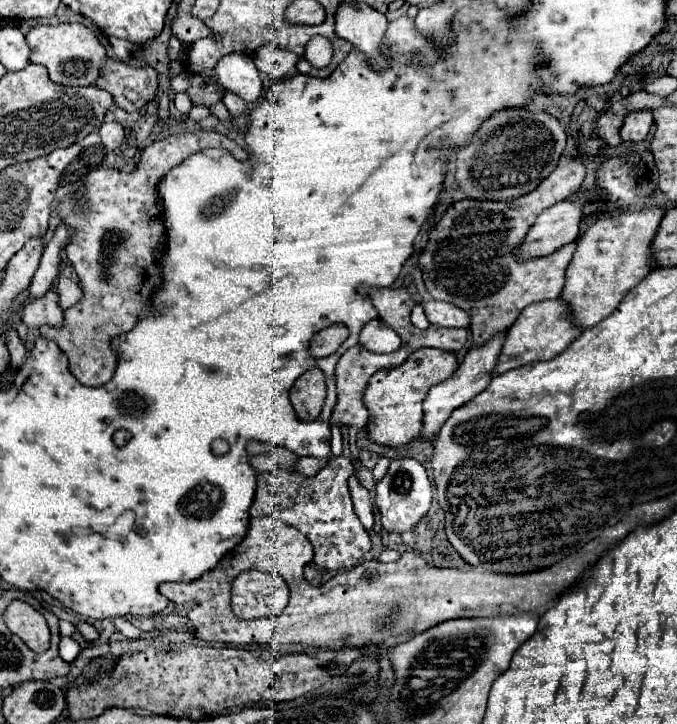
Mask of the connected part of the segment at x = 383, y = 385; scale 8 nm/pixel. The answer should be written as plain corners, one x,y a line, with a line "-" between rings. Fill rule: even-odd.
424,348
410,354
410,358
396,366
396,368
384,368
378,370
364,392
364,404
368,406
370,420
368,420
368,436
376,444
384,446
404,446
410,440
418,438
422,432
422,402
428,394
428,390
434,384
444,382
454,370
458,368
458,360
454,352
448,350
436,350
436,348

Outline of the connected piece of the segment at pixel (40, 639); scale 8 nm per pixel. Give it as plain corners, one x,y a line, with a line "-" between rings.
10,602
8,610
4,612
4,620
8,628
20,636
26,646
34,652
46,652
50,646
50,630
46,618
26,602

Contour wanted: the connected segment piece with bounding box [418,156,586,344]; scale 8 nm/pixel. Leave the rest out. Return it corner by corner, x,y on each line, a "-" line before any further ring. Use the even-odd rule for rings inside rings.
562,156
556,170
544,178
534,192
518,200
496,204
480,200
454,202
430,232
424,250
418,254
418,264
426,274
426,290
434,300
450,302
470,314
474,344
482,344
492,334
508,330
528,304
560,296
576,244
566,244
550,256
520,262
514,250
522,244
536,216
552,204
570,198
580,188
584,174
582,162

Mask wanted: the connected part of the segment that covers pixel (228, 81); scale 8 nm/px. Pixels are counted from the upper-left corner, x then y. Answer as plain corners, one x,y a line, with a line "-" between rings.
228,54
216,66
218,82
238,94
248,104
256,102
262,94
262,78
254,60
246,54

